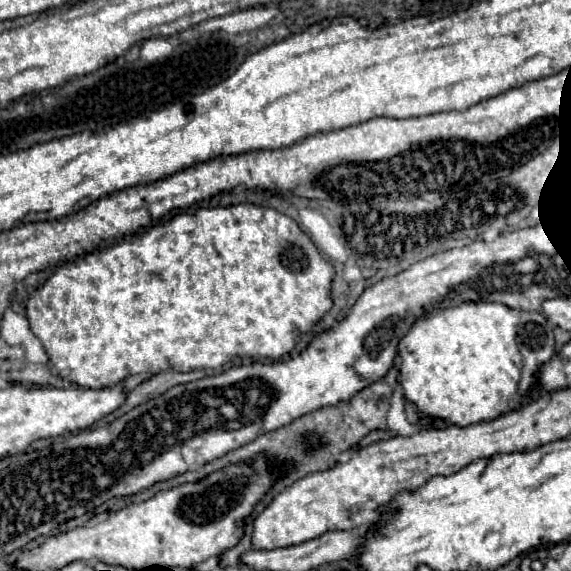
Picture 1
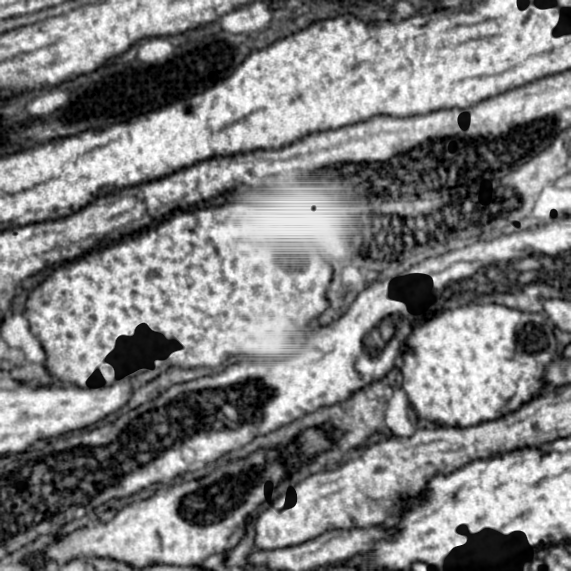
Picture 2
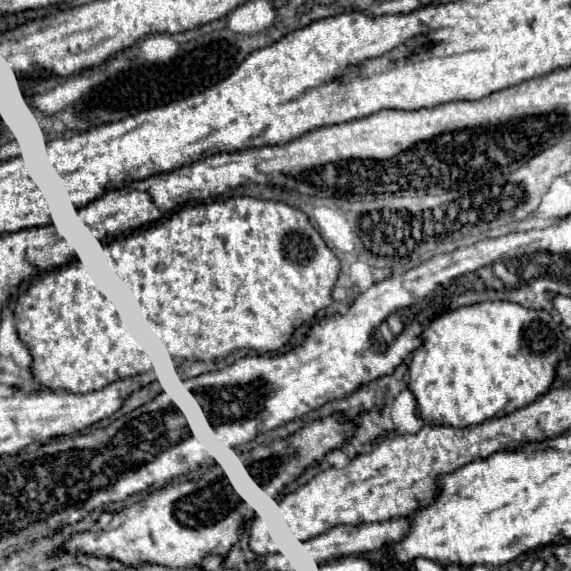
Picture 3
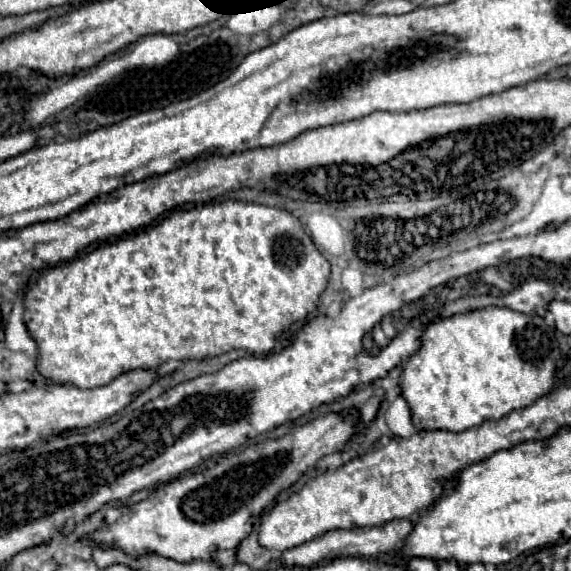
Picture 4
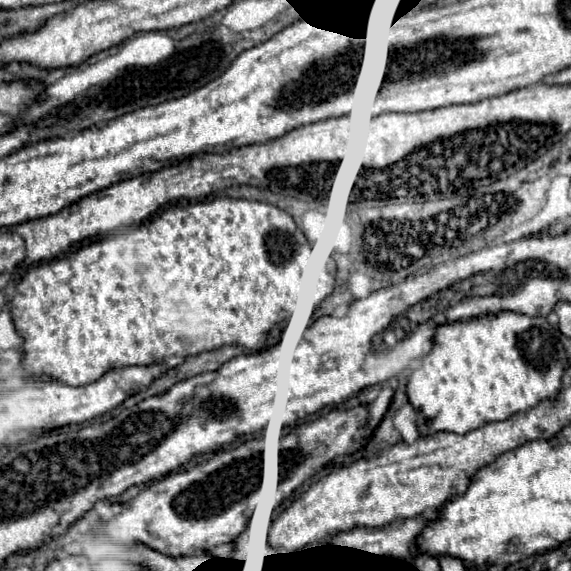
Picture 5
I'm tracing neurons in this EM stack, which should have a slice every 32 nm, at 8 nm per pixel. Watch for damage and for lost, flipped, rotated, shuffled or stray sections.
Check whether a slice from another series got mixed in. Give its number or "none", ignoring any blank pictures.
none

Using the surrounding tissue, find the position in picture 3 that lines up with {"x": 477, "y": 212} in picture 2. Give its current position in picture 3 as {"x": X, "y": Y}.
{"x": 485, "y": 207}

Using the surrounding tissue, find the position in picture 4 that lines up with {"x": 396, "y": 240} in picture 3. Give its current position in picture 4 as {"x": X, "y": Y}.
{"x": 387, "y": 245}

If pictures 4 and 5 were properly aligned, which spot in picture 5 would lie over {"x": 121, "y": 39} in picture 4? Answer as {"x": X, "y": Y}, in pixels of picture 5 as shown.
{"x": 114, "y": 37}

